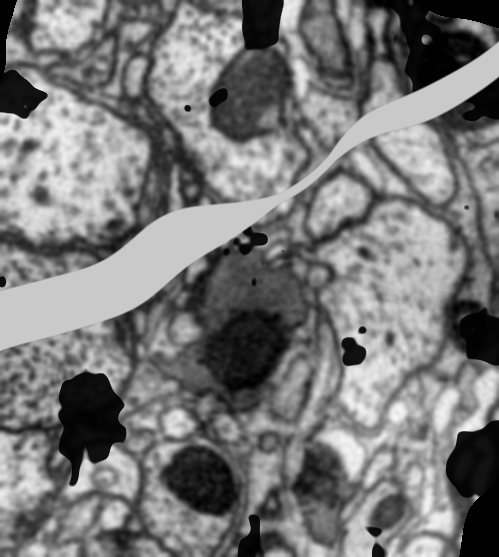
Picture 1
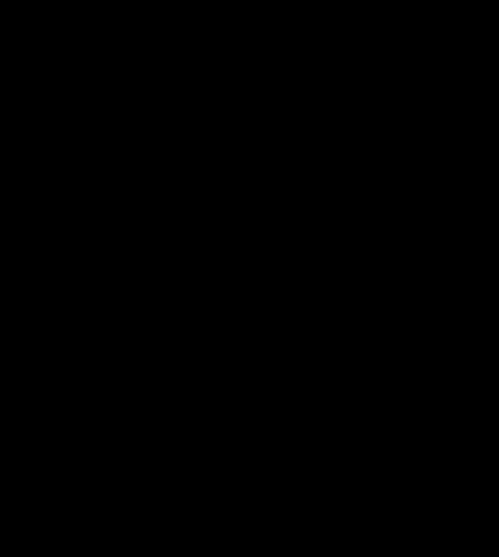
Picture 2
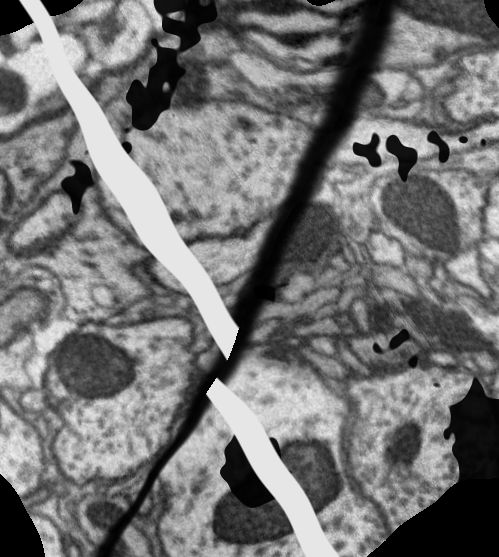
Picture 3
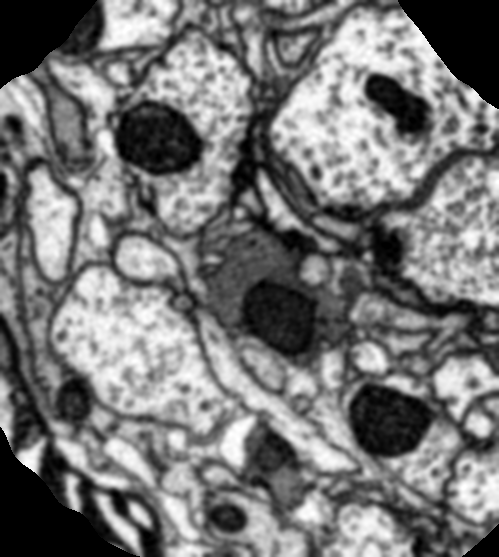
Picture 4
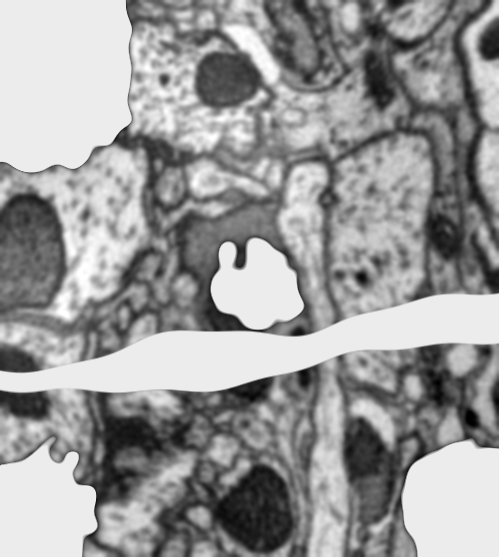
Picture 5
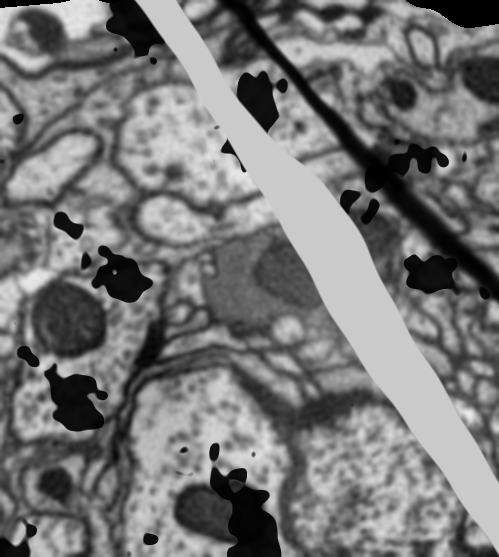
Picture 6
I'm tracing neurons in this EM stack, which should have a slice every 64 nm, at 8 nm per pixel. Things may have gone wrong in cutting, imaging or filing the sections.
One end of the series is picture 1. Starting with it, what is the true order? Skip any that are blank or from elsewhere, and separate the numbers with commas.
1, 4, 6, 3, 5

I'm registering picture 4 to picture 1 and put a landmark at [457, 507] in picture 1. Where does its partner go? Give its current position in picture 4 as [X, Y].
[162, 550]

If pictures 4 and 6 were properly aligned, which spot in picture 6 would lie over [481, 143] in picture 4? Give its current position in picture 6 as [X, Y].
[298, 555]

